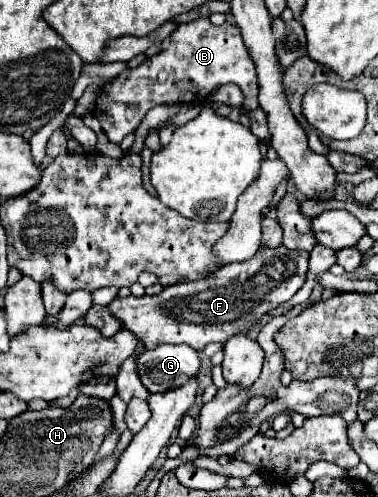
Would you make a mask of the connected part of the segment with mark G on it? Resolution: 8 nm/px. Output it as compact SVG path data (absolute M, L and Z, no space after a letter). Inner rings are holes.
M159 345L139 357L137 369L149 393L163 393L185 385L191 377L197 377L201 359L193 347Z

